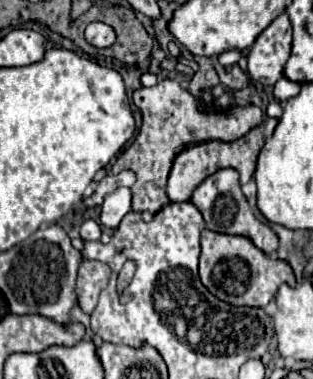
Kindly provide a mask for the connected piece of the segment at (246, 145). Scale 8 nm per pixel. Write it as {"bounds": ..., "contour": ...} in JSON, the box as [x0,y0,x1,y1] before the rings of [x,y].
{"bounds":[167,117,277,201],"contour":[[[267,117],[261,125],[257,125],[255,129],[251,129],[251,133],[247,133],[247,137],[241,137],[239,141],[233,141],[233,143],[209,141],[207,145],[195,145],[195,149],[185,149],[183,153],[179,153],[179,157],[175,157],[173,169],[169,173],[169,183],[167,183],[167,195],[169,195],[169,199],[171,201],[189,201],[191,193],[197,189],[197,185],[201,181],[205,181],[215,171],[227,169],[227,167],[239,171],[241,183],[245,185],[253,177],[259,151],[265,145],[265,141],[273,135],[275,127],[277,127],[277,119],[269,119]]]}

